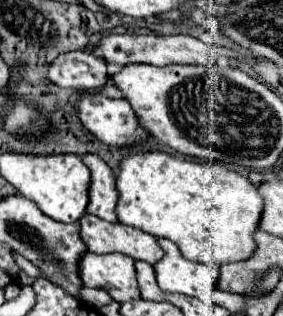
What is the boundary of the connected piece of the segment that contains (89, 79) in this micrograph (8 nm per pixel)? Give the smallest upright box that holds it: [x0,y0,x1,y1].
[47,51,107,91]

